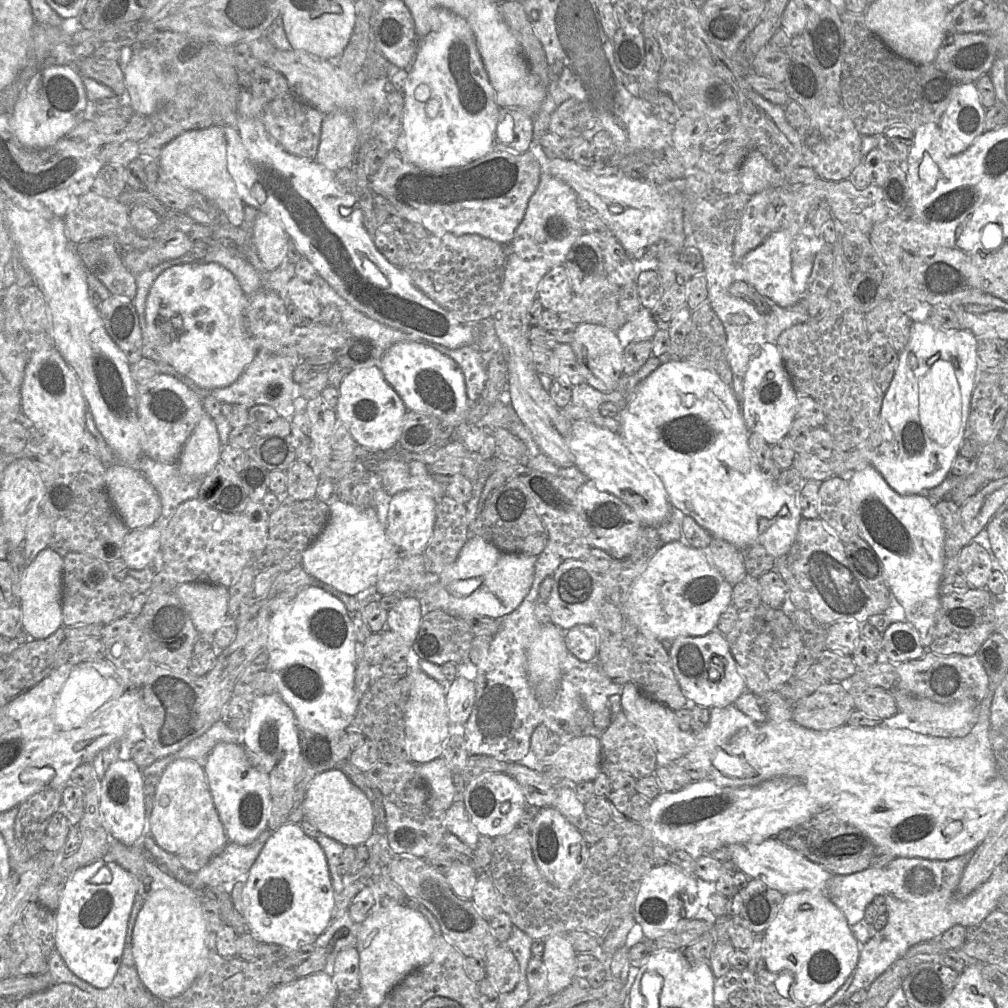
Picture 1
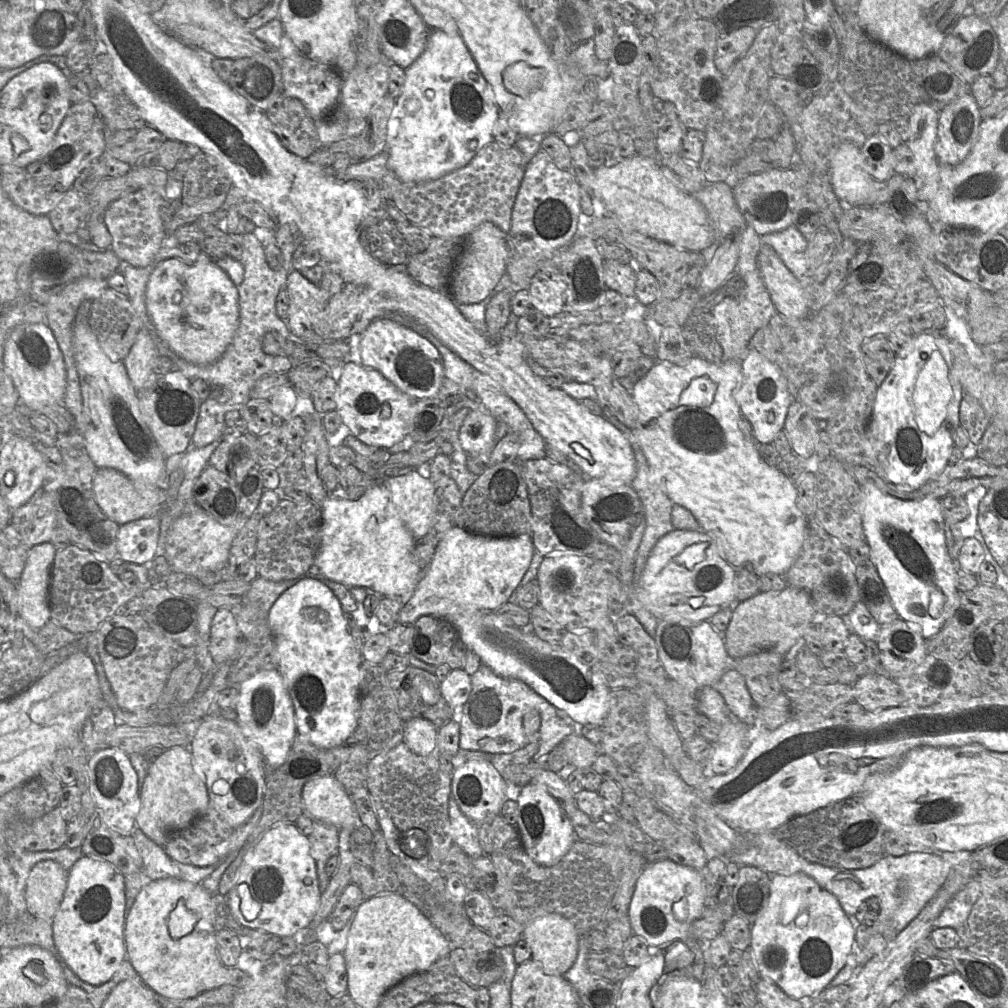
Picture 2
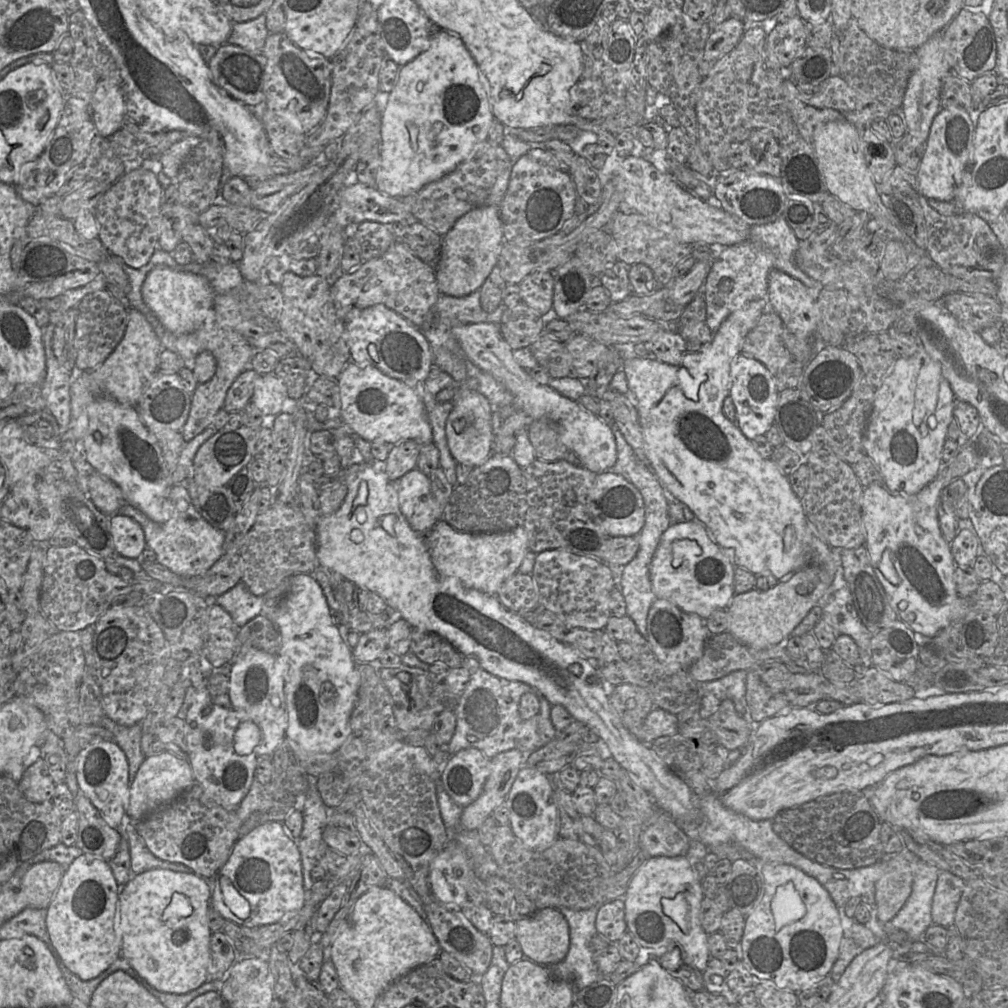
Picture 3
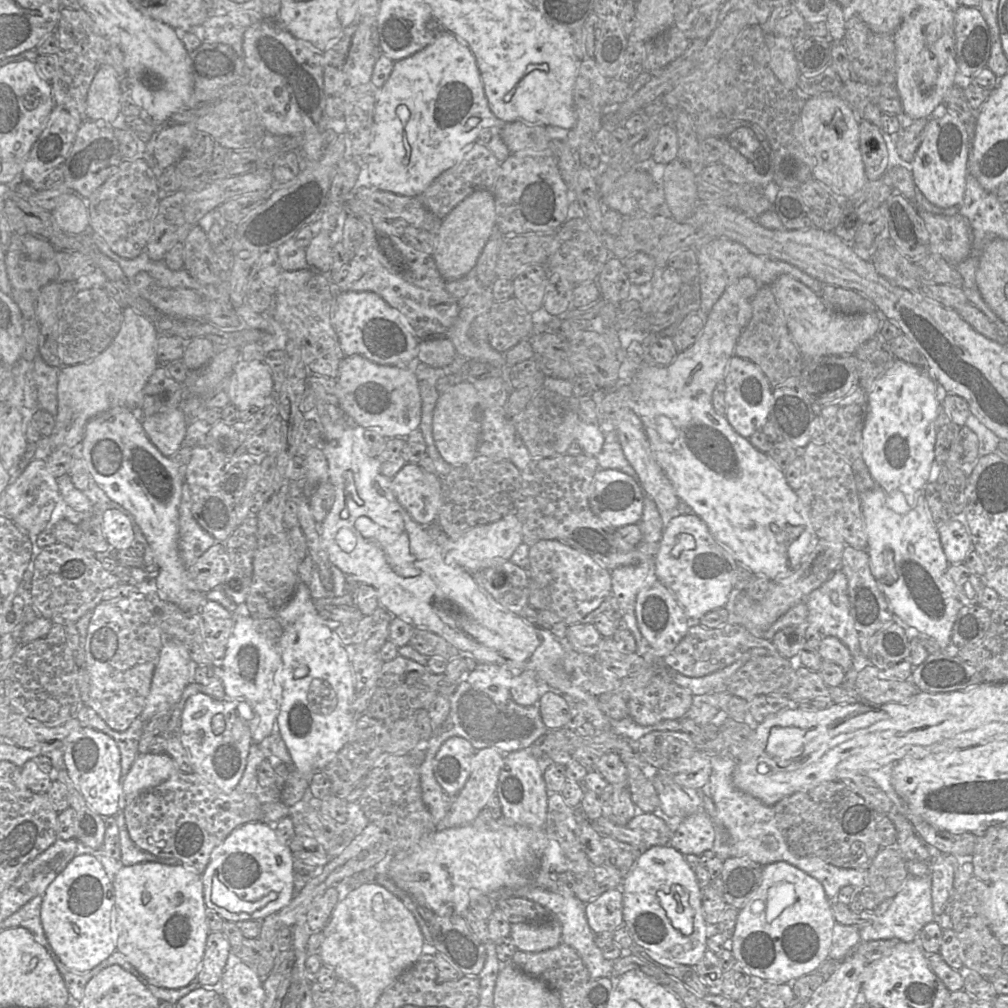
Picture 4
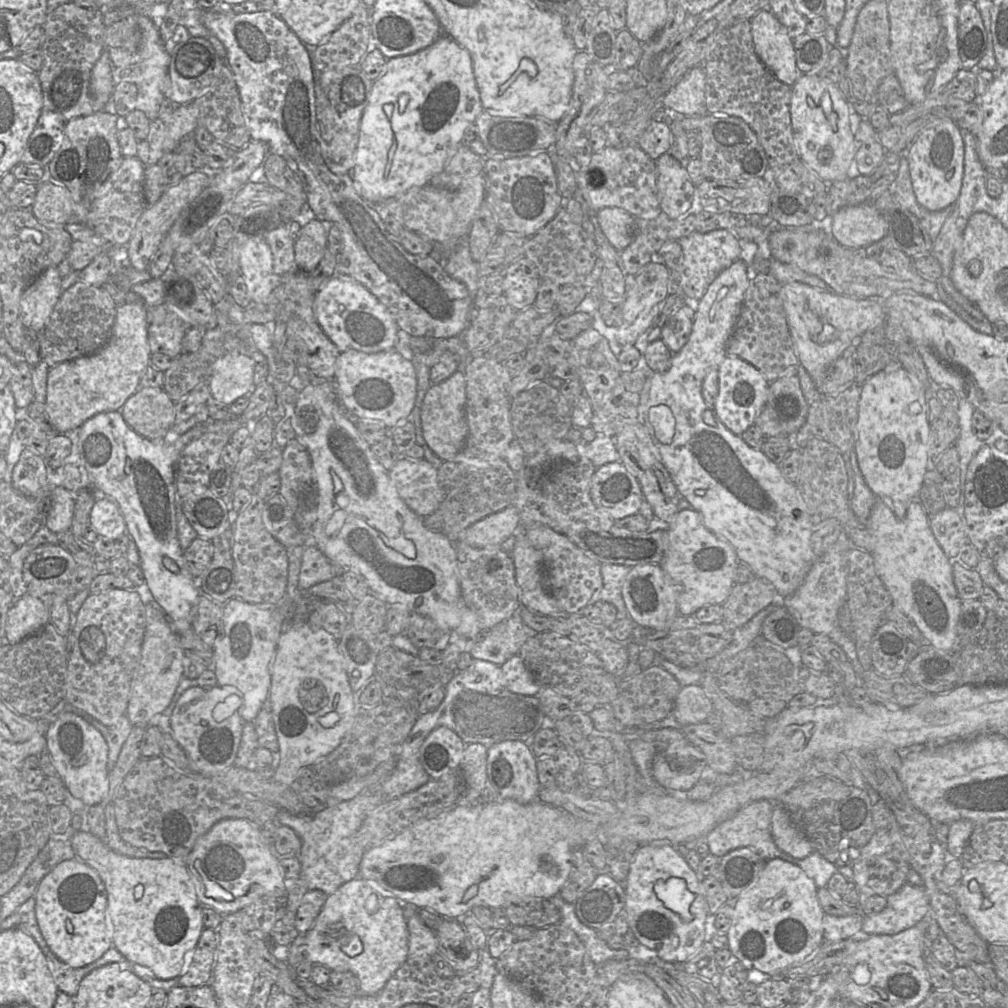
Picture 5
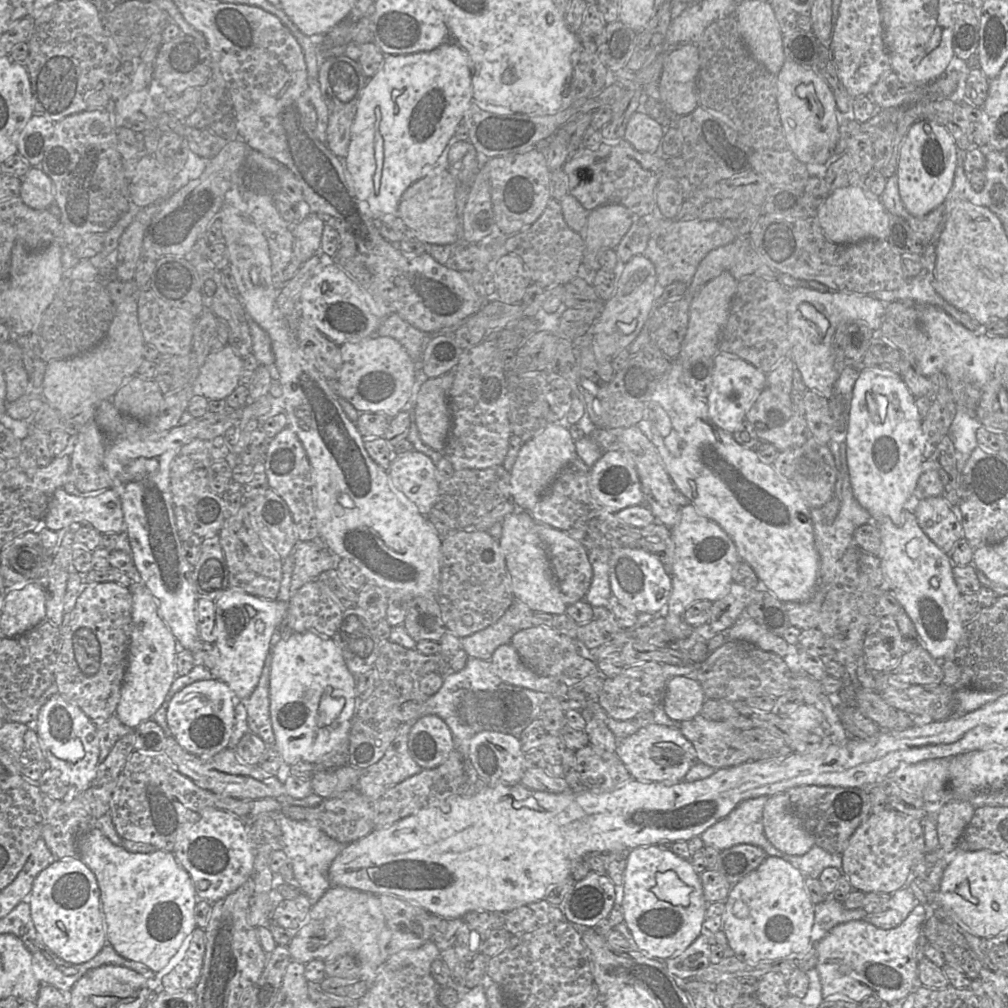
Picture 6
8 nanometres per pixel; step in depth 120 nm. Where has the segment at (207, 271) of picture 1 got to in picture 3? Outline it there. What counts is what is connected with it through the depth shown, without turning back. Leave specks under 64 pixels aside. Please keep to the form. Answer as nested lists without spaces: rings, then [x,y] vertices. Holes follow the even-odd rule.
[[[158,266],[148,273],[142,293],[145,303],[163,326],[175,334],[190,333],[198,329],[212,310],[217,295],[205,277],[179,272],[167,266]]]

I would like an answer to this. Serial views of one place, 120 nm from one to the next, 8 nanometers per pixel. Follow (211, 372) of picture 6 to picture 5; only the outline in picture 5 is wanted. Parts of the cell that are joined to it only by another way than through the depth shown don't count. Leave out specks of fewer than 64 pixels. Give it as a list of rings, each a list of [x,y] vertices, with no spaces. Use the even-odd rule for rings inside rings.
[[[228,352],[213,365],[208,381],[212,399],[231,405],[241,398],[250,400],[255,361],[239,352]]]

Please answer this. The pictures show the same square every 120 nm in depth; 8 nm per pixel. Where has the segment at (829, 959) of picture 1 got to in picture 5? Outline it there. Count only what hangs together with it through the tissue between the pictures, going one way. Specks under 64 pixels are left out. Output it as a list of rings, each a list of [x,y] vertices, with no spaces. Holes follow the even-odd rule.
[[[774,858],[768,860],[755,884],[742,892],[735,900],[730,928],[727,932],[728,949],[747,969],[756,969],[772,978],[784,978],[782,971],[799,964],[813,954],[824,942],[823,916],[825,912],[817,897],[818,887],[798,866]]]

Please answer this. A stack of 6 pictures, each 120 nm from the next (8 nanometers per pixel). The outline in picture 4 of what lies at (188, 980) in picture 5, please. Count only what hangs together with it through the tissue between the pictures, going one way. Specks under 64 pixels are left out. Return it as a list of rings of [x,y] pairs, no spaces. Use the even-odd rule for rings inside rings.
[[[210,931],[196,982],[203,986],[217,984],[227,967],[231,946],[222,931]]]

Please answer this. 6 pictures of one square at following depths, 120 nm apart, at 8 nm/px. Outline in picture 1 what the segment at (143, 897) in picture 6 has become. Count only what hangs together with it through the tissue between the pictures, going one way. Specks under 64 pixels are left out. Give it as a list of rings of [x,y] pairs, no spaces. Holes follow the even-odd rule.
[[[168,889],[152,893],[138,913],[132,939],[135,968],[145,988],[159,1000],[184,993],[207,964],[207,935],[202,905],[179,898]]]

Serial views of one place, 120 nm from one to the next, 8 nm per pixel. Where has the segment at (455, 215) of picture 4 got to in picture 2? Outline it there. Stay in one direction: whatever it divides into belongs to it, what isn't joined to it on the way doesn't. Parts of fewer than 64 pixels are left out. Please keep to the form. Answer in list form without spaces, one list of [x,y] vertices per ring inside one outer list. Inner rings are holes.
[[[486,221],[477,226],[465,239],[462,250],[457,256],[451,274],[450,290],[444,291],[457,303],[472,304],[490,299],[506,273],[509,257],[507,233],[494,223]]]

